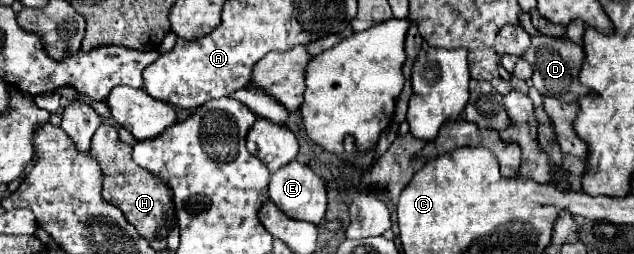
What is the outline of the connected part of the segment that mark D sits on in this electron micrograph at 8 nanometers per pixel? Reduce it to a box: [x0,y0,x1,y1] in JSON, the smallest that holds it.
[524,36,592,104]

